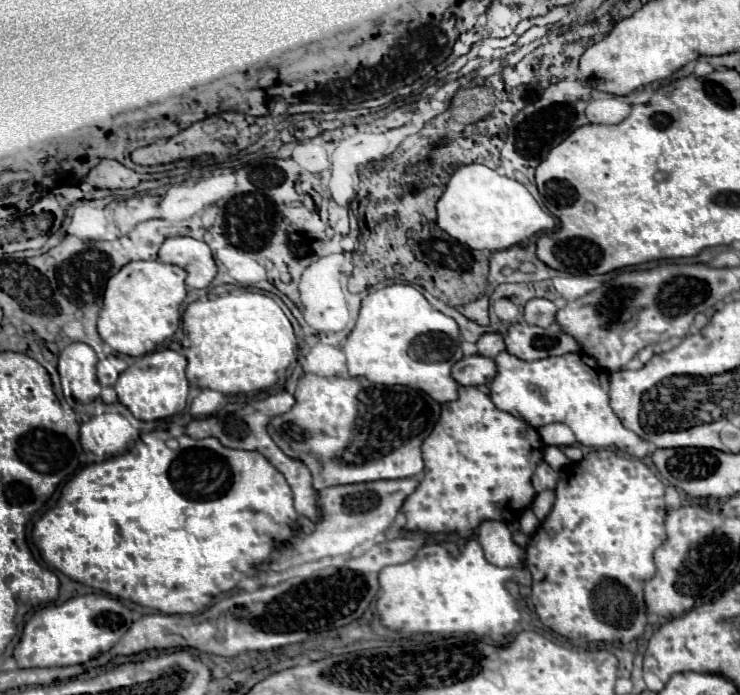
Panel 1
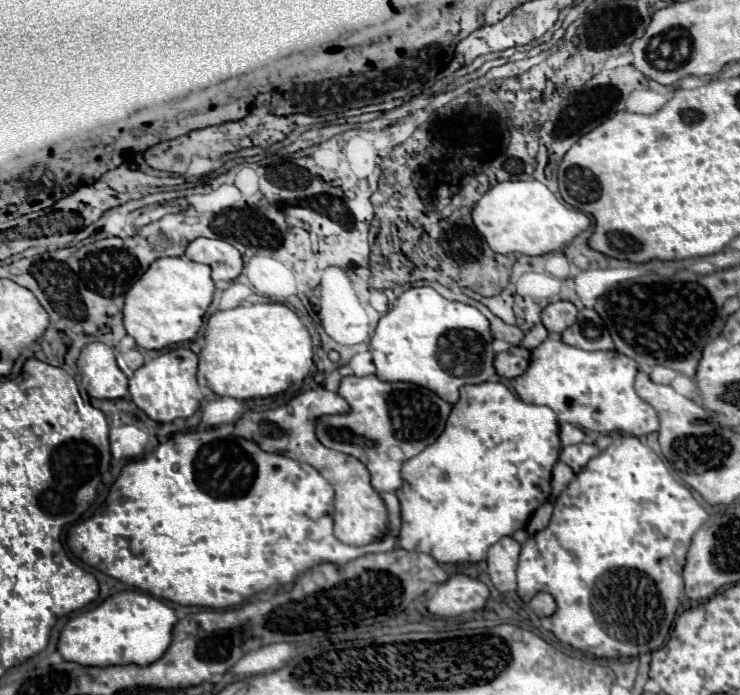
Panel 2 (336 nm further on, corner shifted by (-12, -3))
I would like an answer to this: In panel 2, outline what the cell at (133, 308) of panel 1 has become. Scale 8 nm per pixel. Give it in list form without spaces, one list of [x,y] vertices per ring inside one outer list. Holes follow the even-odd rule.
[[[164,257],[156,259],[150,269],[132,285],[132,289],[126,293],[126,305],[124,305],[124,329],[126,333],[136,341],[142,349],[154,349],[160,351],[168,345],[190,341],[196,337],[198,329],[202,327],[202,317],[212,301],[214,283],[210,279],[210,267],[202,263],[194,263],[186,257]]]

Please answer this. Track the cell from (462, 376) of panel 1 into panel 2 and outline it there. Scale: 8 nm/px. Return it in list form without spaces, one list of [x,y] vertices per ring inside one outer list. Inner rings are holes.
[[[510,347],[508,351],[502,351],[494,359],[494,369],[500,377],[514,379],[526,371],[530,363],[530,351],[524,347]]]

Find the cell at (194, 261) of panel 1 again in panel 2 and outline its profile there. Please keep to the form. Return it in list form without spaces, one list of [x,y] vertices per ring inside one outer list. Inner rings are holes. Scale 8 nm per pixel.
[[[198,237],[186,247],[184,257],[196,263],[210,265],[214,281],[230,283],[242,271],[242,257],[238,249],[234,249],[230,243],[220,239]]]

